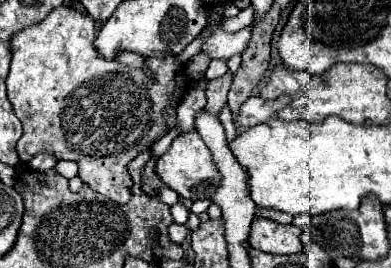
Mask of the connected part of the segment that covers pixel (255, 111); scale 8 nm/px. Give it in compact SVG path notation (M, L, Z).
M251 95L251 99L247 99L247 101L241 105L241 109L239 109L237 117L233 119L233 123L235 123L237 129L263 123L263 121L271 119L271 117L275 115L275 111L283 109L287 103L289 103L287 97L279 97L279 99L275 99L275 101L265 101L265 99L261 99L259 95Z

